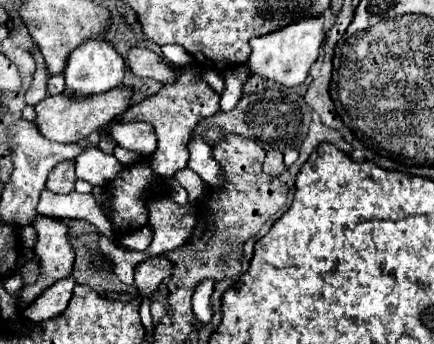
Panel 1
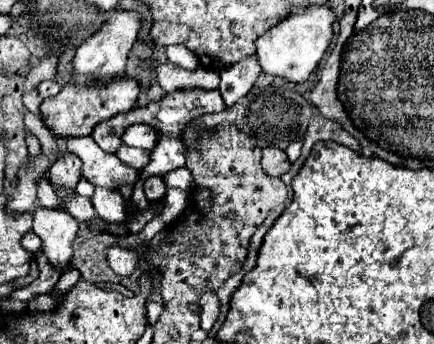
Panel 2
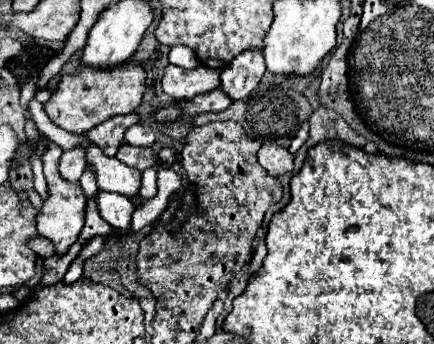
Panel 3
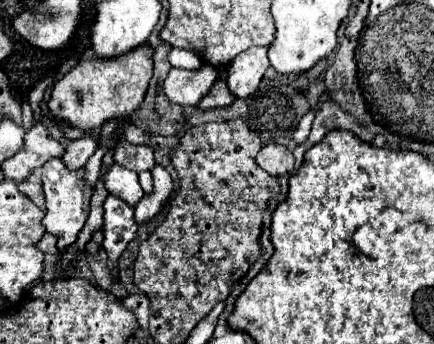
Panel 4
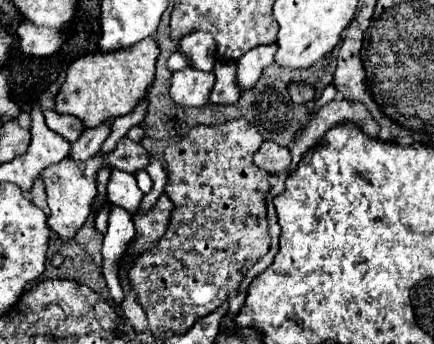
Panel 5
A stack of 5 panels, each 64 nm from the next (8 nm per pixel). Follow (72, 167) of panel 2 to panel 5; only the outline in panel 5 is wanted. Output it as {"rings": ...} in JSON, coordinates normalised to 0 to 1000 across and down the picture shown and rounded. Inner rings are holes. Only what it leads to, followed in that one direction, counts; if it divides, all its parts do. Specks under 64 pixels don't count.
{"rings":[[[230,360],[221,372],[194,378],[189,395],[166,419],[166,430],[161,430],[166,448],[157,448],[157,453],[166,453],[166,465],[175,465],[175,471],[194,471],[194,465],[212,459],[230,436],[230,424],[249,401],[249,390],[253,390],[249,360]]]}

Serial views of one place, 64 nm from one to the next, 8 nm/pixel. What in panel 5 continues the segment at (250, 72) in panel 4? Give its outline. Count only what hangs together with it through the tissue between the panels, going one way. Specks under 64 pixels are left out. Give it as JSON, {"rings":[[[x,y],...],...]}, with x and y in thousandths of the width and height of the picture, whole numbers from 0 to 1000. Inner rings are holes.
{"rings":[[[636,128],[594,134],[567,151],[553,174],[544,174],[544,250],[553,267],[585,256],[604,203],[627,186],[627,163],[636,157]]]}

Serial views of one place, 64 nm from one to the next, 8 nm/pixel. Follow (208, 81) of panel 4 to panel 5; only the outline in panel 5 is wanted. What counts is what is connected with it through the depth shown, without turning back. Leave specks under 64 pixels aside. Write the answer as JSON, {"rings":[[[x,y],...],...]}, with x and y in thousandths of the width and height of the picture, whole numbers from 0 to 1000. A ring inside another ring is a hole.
{"rings":[[[429,198],[396,215],[387,273],[415,308],[470,308],[493,250],[493,215]]]}

